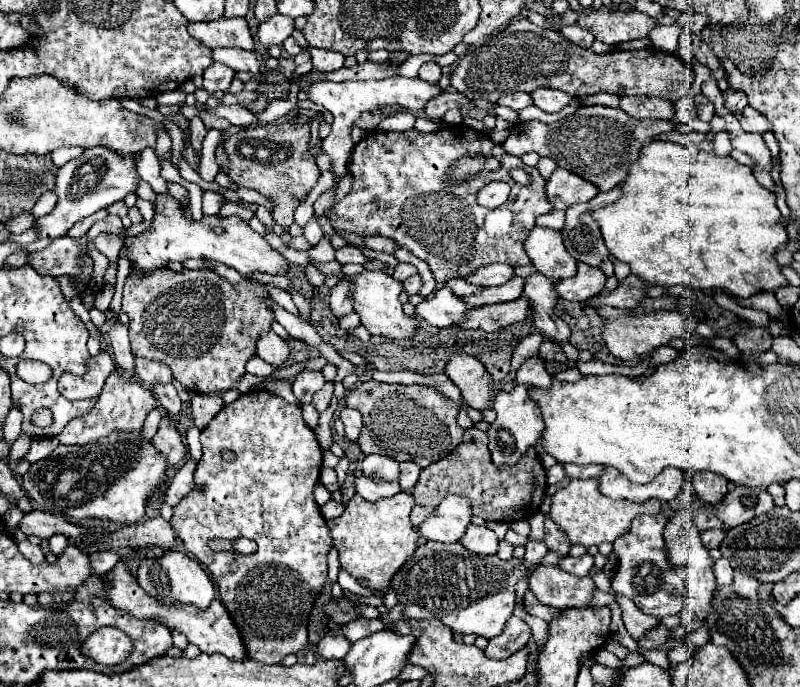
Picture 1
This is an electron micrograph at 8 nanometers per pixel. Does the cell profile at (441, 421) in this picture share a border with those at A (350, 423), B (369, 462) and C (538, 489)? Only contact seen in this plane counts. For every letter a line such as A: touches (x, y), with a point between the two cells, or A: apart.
A: touches (360, 418)
B: touches (383, 455)
C: touches (447, 454)

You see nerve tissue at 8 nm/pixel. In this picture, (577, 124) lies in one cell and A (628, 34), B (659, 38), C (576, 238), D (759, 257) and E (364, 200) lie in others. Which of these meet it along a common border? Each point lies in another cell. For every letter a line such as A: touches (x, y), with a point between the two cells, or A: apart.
A: apart
B: apart
C: touches (610, 189)
D: touches (635, 161)
E: touches (508, 154)

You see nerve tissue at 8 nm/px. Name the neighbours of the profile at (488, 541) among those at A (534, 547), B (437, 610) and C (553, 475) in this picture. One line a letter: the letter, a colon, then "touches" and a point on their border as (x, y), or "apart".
A: apart
B: touches (474, 553)
C: apart

